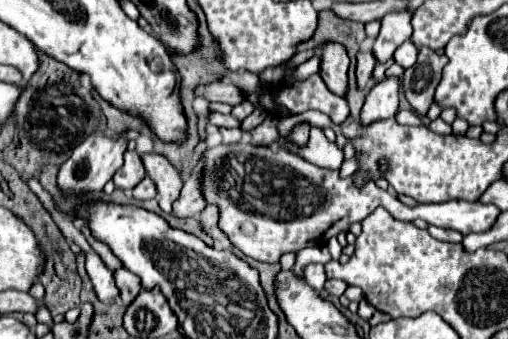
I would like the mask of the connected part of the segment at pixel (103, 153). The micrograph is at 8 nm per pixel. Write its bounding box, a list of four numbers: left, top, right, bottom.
[58,132,128,192]

